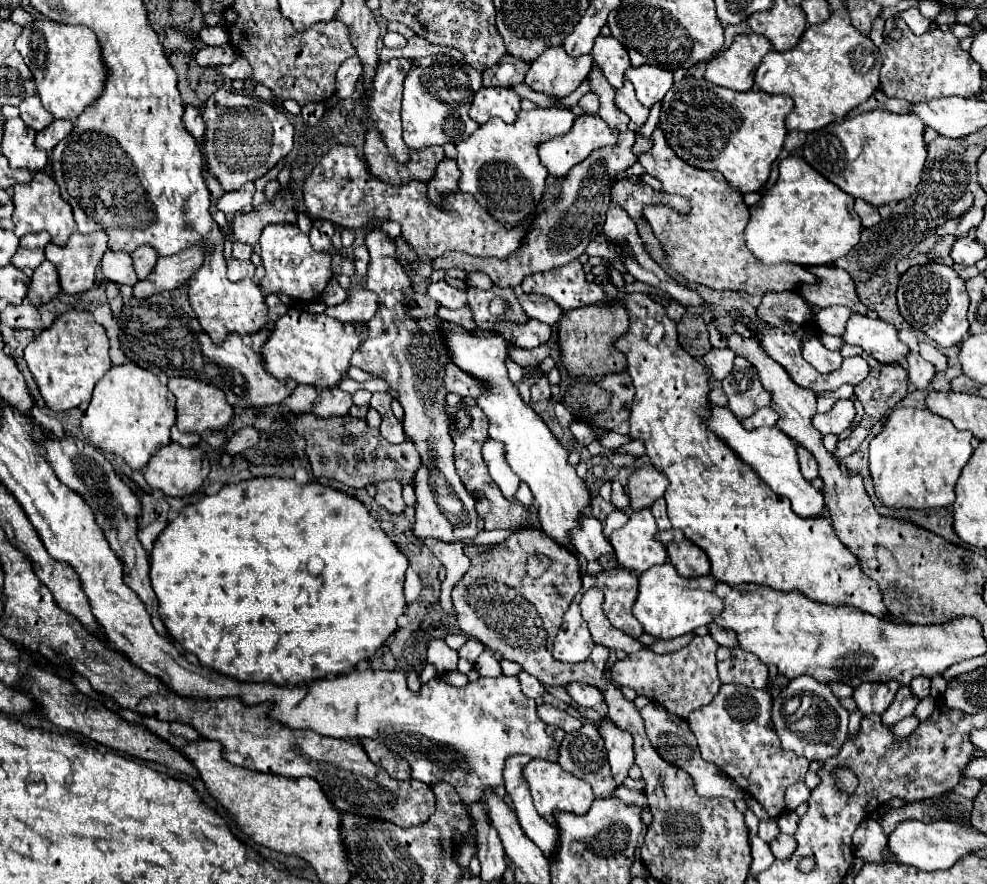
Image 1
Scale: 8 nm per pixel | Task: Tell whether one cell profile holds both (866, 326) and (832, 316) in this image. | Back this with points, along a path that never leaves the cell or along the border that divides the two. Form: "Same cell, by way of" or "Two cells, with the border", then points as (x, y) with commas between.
Two cells, with the border (842, 337), (845, 334), (846, 322), (849, 321), (852, 313)

